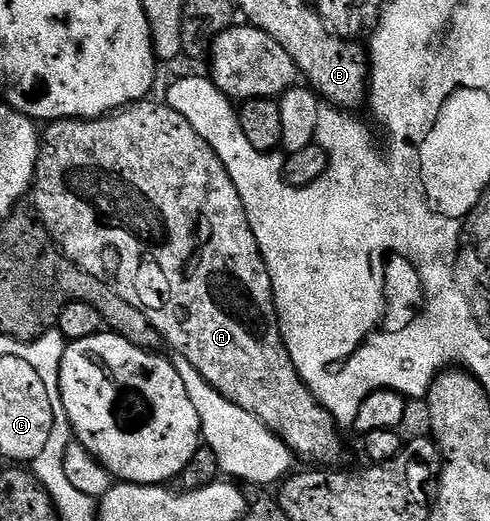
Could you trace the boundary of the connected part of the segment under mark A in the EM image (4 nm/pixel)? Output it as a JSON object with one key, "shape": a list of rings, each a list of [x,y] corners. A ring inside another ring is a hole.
{"shape":[[[144,99],[134,101],[132,105],[108,113],[105,117],[94,119],[76,119],[74,121],[52,121],[42,130],[39,142],[39,158],[35,168],[35,179],[29,190],[35,196],[34,212],[56,245],[63,250],[63,256],[77,267],[89,271],[101,283],[110,285],[129,303],[137,307],[153,327],[163,336],[168,346],[175,348],[178,356],[189,359],[197,371],[219,392],[229,403],[249,411],[269,431],[273,431],[290,447],[296,458],[304,457],[307,461],[335,461],[343,453],[343,441],[339,438],[340,430],[335,420],[325,411],[325,407],[311,394],[307,384],[301,379],[297,367],[293,367],[293,359],[285,347],[283,337],[279,333],[279,317],[275,314],[275,296],[273,283],[269,279],[269,271],[263,262],[261,251],[257,247],[257,239],[249,227],[245,207],[241,197],[233,185],[229,171],[222,165],[221,159],[214,153],[213,147],[197,135],[185,116],[178,114],[173,107],[162,100]]]}

